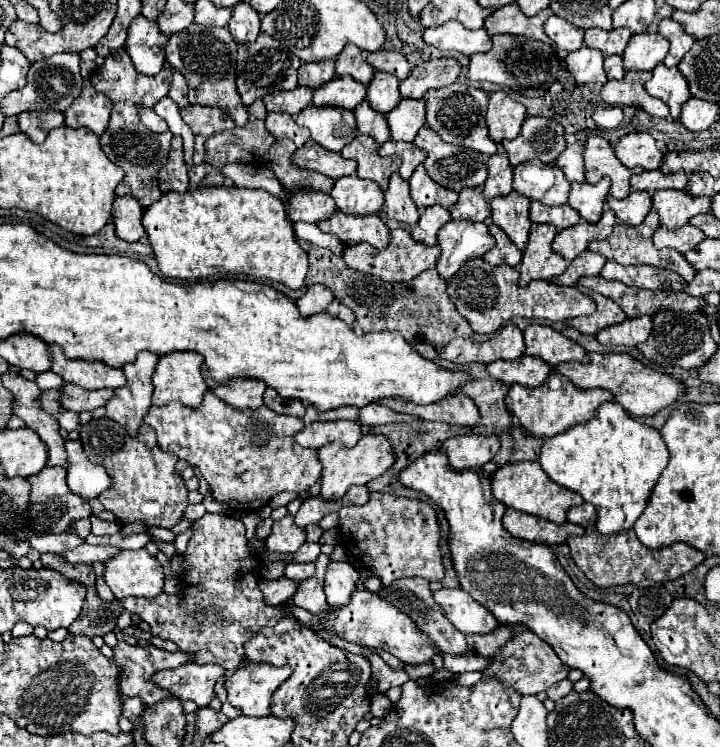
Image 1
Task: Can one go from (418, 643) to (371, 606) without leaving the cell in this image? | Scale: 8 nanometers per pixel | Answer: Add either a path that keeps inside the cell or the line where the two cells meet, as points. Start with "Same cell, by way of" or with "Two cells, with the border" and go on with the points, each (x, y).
Same cell, by way of (397, 632)

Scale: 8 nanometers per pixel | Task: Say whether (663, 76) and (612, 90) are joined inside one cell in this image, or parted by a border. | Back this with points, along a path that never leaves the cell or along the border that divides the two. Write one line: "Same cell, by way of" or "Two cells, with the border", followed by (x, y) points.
Two cells, with the border (652, 72), (651, 79), (645, 83), (645, 89), (647, 93), (651, 94), (651, 97), (659, 98), (669, 106), (670, 115)

